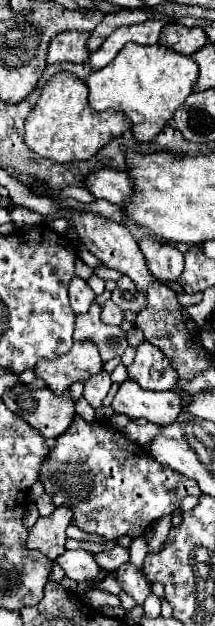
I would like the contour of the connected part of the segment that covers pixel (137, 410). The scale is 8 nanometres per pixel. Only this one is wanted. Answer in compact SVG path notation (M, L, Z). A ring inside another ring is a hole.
M125 380L113 400L113 410L129 418L147 418L153 424L171 424L181 412L181 400L175 392L153 392L137 386L135 380Z

